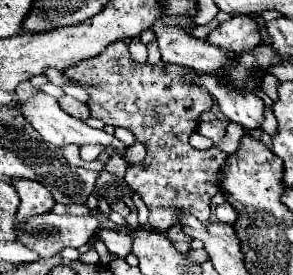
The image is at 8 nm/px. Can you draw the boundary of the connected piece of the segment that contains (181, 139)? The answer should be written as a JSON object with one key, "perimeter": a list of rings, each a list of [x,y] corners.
{"perimeter":[[[114,42],[110,44],[100,56],[86,58],[78,64],[72,64],[70,68],[62,70],[66,80],[78,82],[86,92],[88,92],[88,108],[90,116],[102,120],[104,124],[110,126],[122,126],[130,130],[136,138],[136,142],[146,146],[146,156],[142,162],[128,166],[126,170],[126,184],[140,194],[144,204],[150,208],[150,218],[148,224],[152,228],[170,228],[176,222],[176,216],[172,212],[174,206],[180,206],[194,214],[198,220],[208,220],[212,216],[210,210],[210,198],[218,194],[218,174],[220,168],[224,166],[226,154],[220,152],[218,148],[208,148],[208,150],[196,150],[190,146],[188,138],[196,130],[200,116],[212,108],[212,96],[182,80],[184,68],[178,68],[176,64],[160,64],[160,66],[138,66],[132,62],[130,52],[126,50],[126,42]]]}

